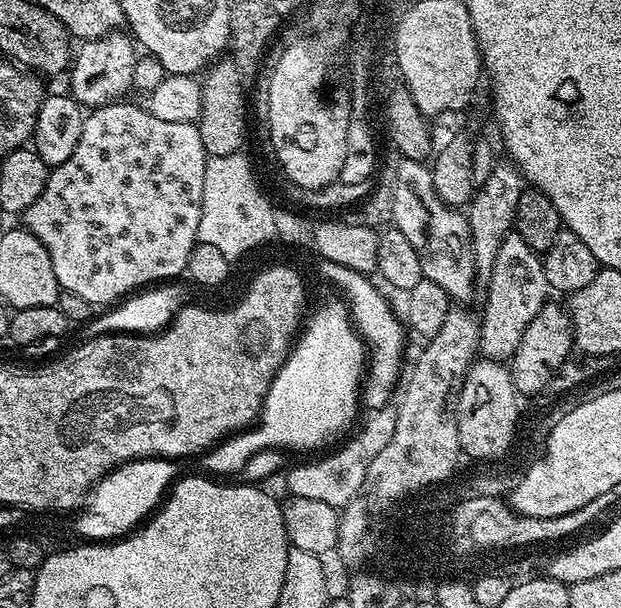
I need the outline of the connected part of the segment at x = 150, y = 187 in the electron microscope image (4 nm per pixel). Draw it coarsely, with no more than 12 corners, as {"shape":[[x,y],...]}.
{"shape":[[107,103],[23,226],[84,303],[188,270],[196,123]]}

